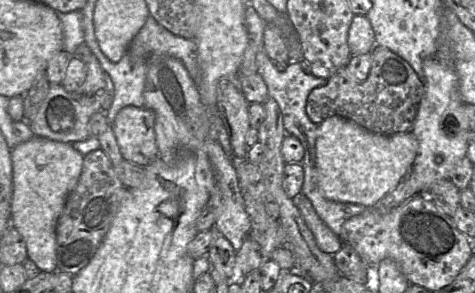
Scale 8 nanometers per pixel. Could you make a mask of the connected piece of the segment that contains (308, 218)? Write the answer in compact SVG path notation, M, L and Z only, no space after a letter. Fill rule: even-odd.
M302 193L293 198L307 227L313 233L318 247L325 253L334 255L342 246L340 236L335 234L317 215L311 201Z

